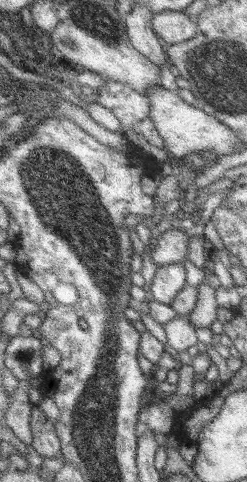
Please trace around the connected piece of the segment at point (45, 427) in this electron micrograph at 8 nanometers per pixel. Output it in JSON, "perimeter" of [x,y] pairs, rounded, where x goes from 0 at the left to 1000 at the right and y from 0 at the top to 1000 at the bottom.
{"perimeter":[[[158,842],[130,844],[121,894],[134,907],[126,923],[170,950],[251,942],[251,915],[227,892],[227,878],[186,865]]]}

